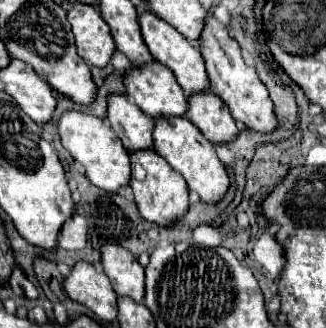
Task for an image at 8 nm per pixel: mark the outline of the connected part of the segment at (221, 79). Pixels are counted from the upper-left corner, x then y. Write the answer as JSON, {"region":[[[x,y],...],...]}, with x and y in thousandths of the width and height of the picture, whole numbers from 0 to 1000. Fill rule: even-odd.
{"region":[[[644,52],[644,64],[626,82],[626,101],[613,119],[613,155],[620,155],[632,216],[638,216],[638,235],[650,253],[650,284],[663,284],[699,320],[712,357],[785,405],[847,399],[853,363],[840,351],[840,326],[822,296],[816,259],[798,247],[785,210],[761,204],[748,192],[736,137],[718,119],[706,119],[699,88],[681,70],[669,70],[656,52]]]}

